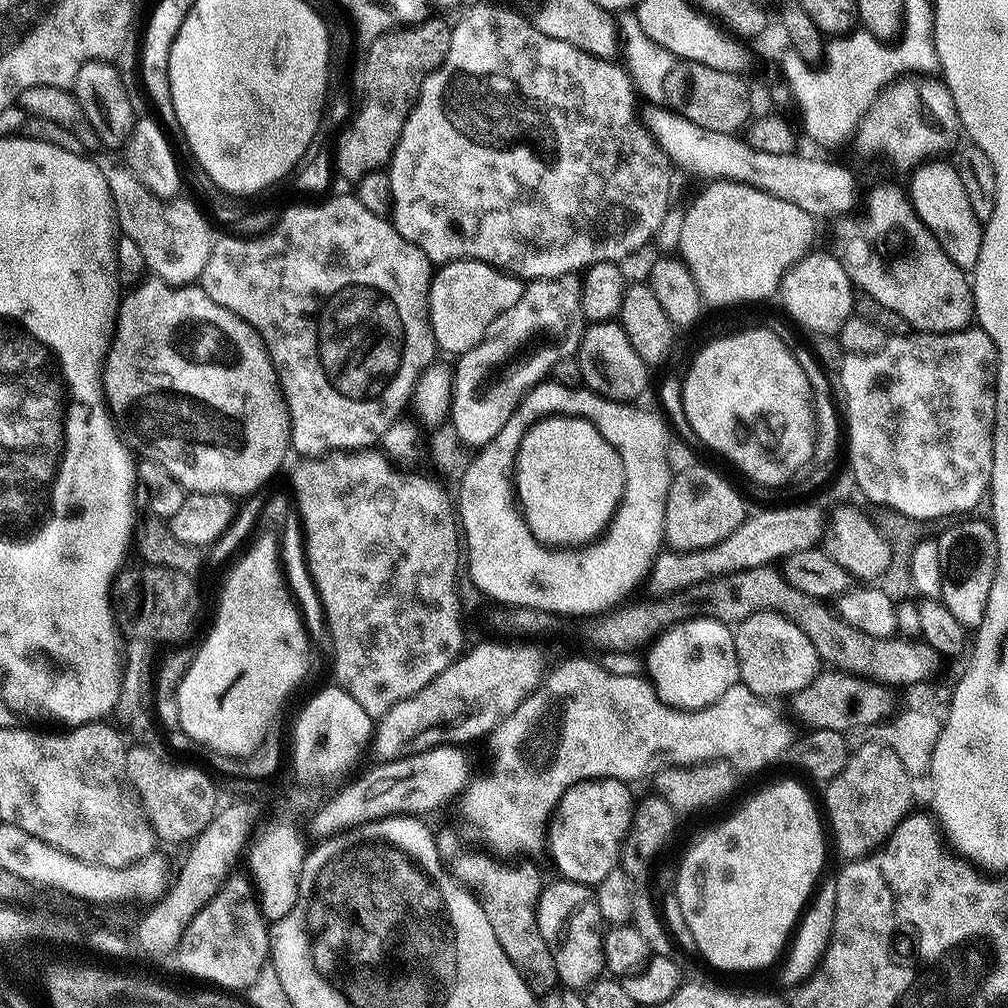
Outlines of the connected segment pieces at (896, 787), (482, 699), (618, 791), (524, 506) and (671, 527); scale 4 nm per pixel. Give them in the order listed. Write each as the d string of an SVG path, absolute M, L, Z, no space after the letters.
M883 742L864 744L849 755L842 774L827 781L824 804L822 800L831 839L832 836L836 839L836 848L845 856L845 861L858 860L876 851L913 811L912 784L913 777L903 768L894 750Z
M502 642L506 644L480 644L477 648L469 647L467 651L456 657L456 660L446 666L446 670L442 670L442 674L435 676L422 690L418 690L418 694L414 694L410 698L406 698L402 702L398 702L390 710L386 710L386 714L379 717L375 721L374 731L370 741L370 752L373 752L377 757L377 761L383 762L386 760L401 760L407 756L413 756L419 752L428 752L432 748L441 746L464 746L467 745L467 740L483 741L491 732L493 732L504 717L509 716L519 706L529 693L533 691L544 680L546 675L546 667L544 668L544 656L538 649L534 648L530 642Z
M583 780L581 784L570 786L566 794L562 794L560 804L548 822L546 833L546 852L552 855L556 868L565 880L573 880L579 884L597 886L606 878L606 874L618 868L620 849L624 839L628 837L628 827L632 825L634 799L627 783L622 780Z
M551 416L539 420L523 436L516 456L514 488L528 529L537 541L555 548L581 547L597 539L623 500L625 471L616 448L609 445L595 424L575 416Z
M696 464L673 475L670 490L666 494L664 515L664 539L669 549L677 552L698 552L703 548L730 538L734 530L746 518L744 500L740 492L728 480L723 480L712 468Z

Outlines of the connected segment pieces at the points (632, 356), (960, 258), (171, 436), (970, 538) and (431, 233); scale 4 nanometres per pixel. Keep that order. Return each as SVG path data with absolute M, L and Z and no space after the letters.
M592 322L585 327L578 353L583 387L611 400L635 401L648 388L649 365L638 358L638 350L630 346L626 330L618 322Z
M937 158L927 164L921 164L911 173L912 185L906 191L912 208L921 222L930 229L934 238L946 250L946 254L959 268L971 270L978 262L978 254L982 254L982 234L984 224L974 214L974 206L970 206L970 198L962 187L962 178L958 178L955 163L947 159Z
M145 278L131 290L125 291L116 312L116 331L112 334L112 345L108 347L108 356L104 360L103 377L104 398L108 402L109 412L122 425L123 431L128 431L136 439L137 446L144 451L143 455L149 460L157 460L184 487L185 493L222 494L233 498L248 496L258 491L283 466L284 459L290 456L292 435L288 404L262 338L245 320L238 318L238 314L226 310L226 306L218 306L218 302L214 302L214 298L210 298L210 294L199 286L173 286L165 280Z
M964 518L949 524L952 525L936 540L941 567L939 599L944 601L946 610L950 610L950 614L954 614L954 618L958 618L958 622L962 622L966 630L975 630L984 620L986 602L990 598L990 586L996 573L998 562L996 532L987 520Z
M496 4L474 5L457 24L451 25L451 29L450 50L440 68L428 73L422 82L420 95L406 118L400 140L386 168L392 191L390 219L398 234L402 234L406 242L414 242L414 246L418 246L418 250L422 250L433 265L443 266L455 260L477 260L491 264L509 276L518 276L525 282L571 276L598 262L614 264L615 257L633 251L636 245L647 249L673 203L674 165L648 133L638 115L638 108L636 112L638 93L628 72L612 60L599 60L597 56L586 54L586 50L578 50L578 46L570 46L570 42L558 42L558 38L542 34L529 17L527 20Z

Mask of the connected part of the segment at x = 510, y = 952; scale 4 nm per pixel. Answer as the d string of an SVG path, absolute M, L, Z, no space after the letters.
M437 831L435 838L440 861L444 863L448 875L453 876L466 891L471 892L482 910L486 910L486 918L494 929L494 938L498 938L498 946L506 950L506 958L510 958L518 974L522 974L529 990L536 993L537 997L544 998L552 987L557 987L558 981L554 958L550 958L550 950L536 921L536 904L540 900L542 887L539 870L532 862L520 862L517 863L520 864L517 868L511 868L508 865L511 863L501 862L493 855L479 856L476 852L464 852L463 842L452 832Z

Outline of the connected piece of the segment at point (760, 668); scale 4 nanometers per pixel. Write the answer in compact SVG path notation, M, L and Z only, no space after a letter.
M759 612L735 625L740 683L761 698L792 697L807 686L822 668L810 638L779 612Z

